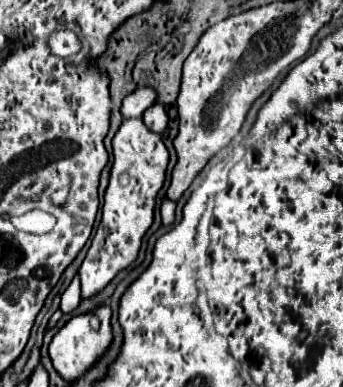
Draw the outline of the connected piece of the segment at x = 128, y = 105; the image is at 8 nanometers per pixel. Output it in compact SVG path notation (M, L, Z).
M148 86L138 88L130 96L126 96L120 112L124 118L140 118L146 108L156 104L156 98L158 98L158 94L152 88L148 88Z

